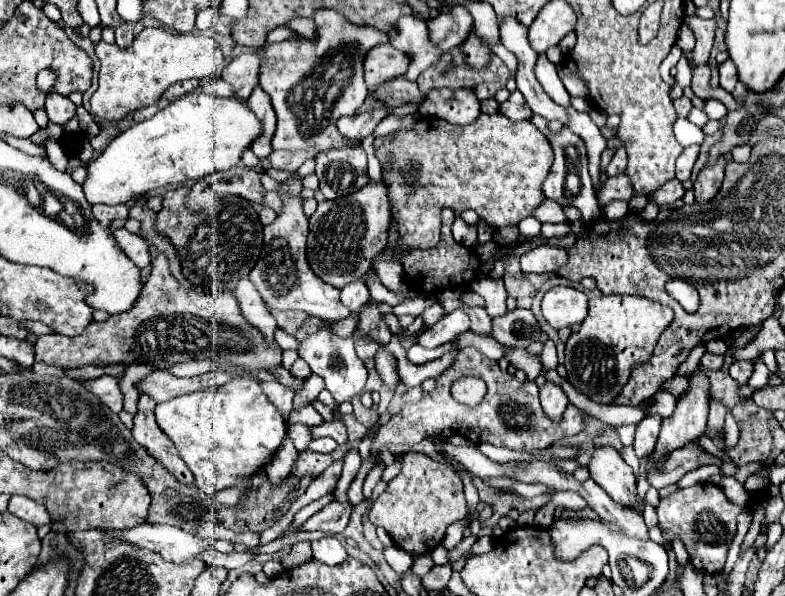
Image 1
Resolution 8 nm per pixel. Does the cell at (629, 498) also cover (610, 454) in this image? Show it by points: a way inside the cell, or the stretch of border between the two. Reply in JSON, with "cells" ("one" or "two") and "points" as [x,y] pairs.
{"cells":"one","points":[[628,498]]}

